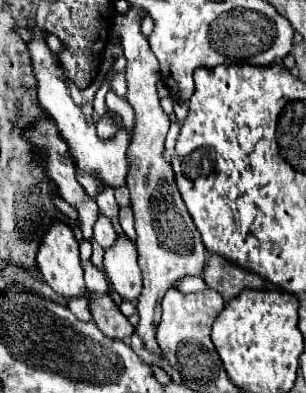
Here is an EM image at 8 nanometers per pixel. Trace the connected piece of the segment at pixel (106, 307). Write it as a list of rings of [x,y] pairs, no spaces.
[[[88,292],[87,300],[91,315],[94,317],[94,323],[98,325],[98,329],[106,337],[124,339],[124,337],[130,337],[134,333],[134,327],[128,323],[128,319],[122,315],[122,311],[108,297],[108,294],[90,295]]]

